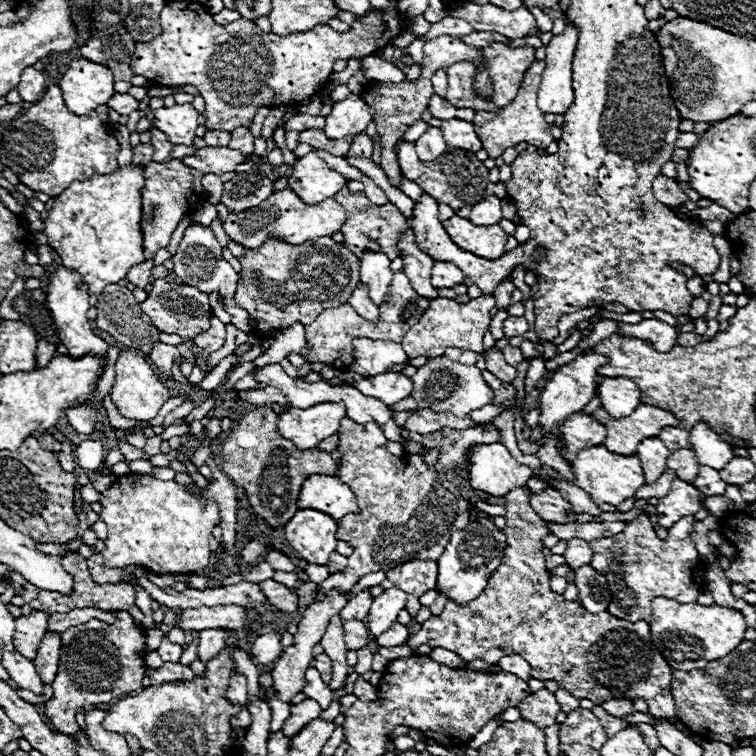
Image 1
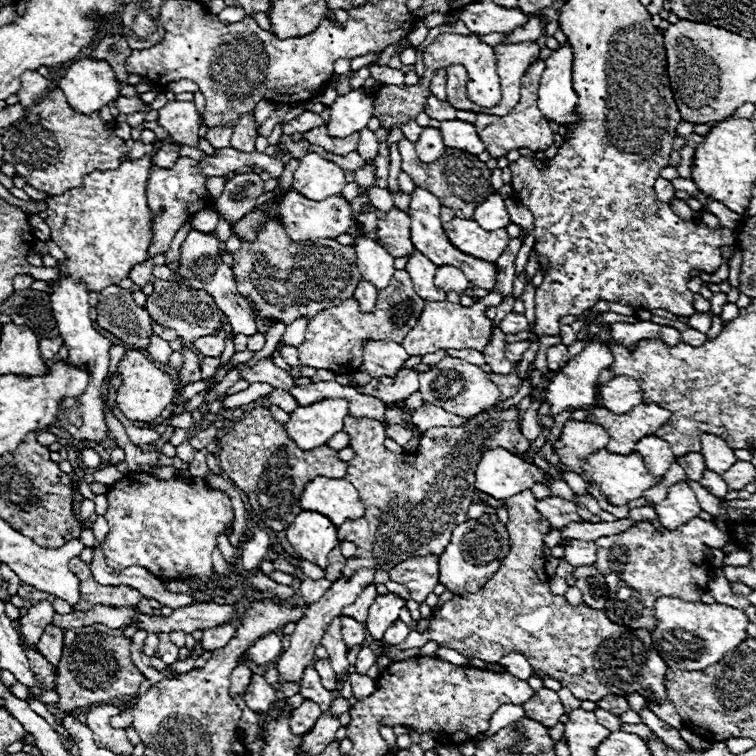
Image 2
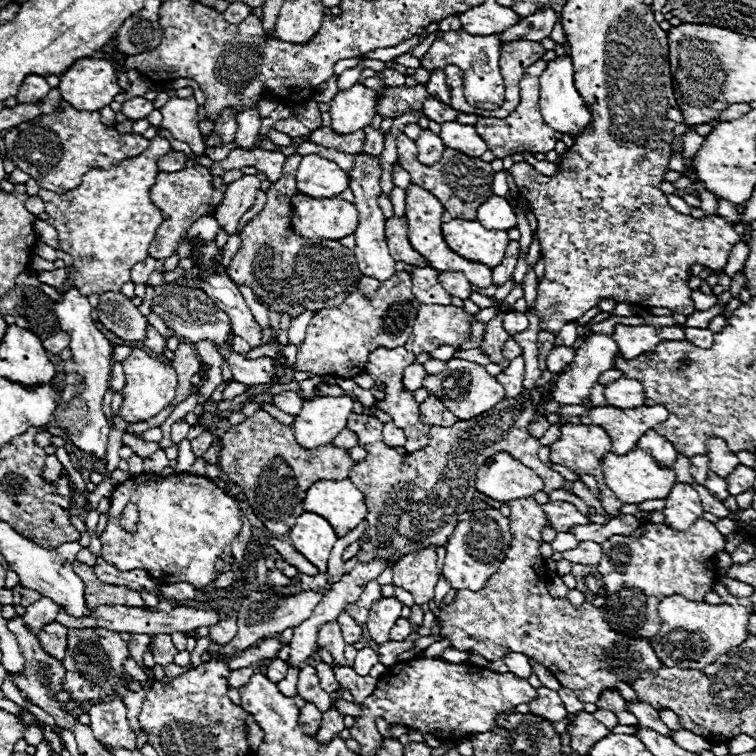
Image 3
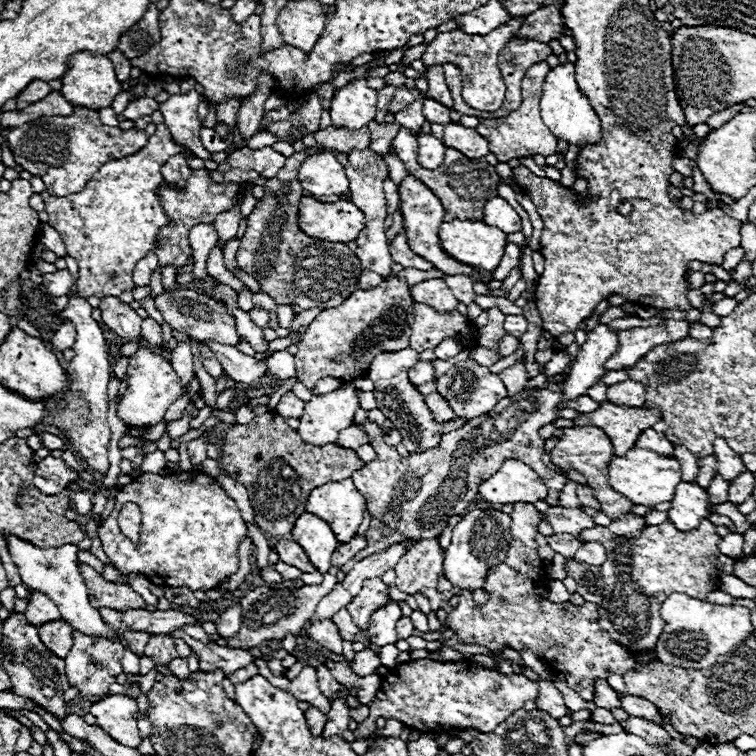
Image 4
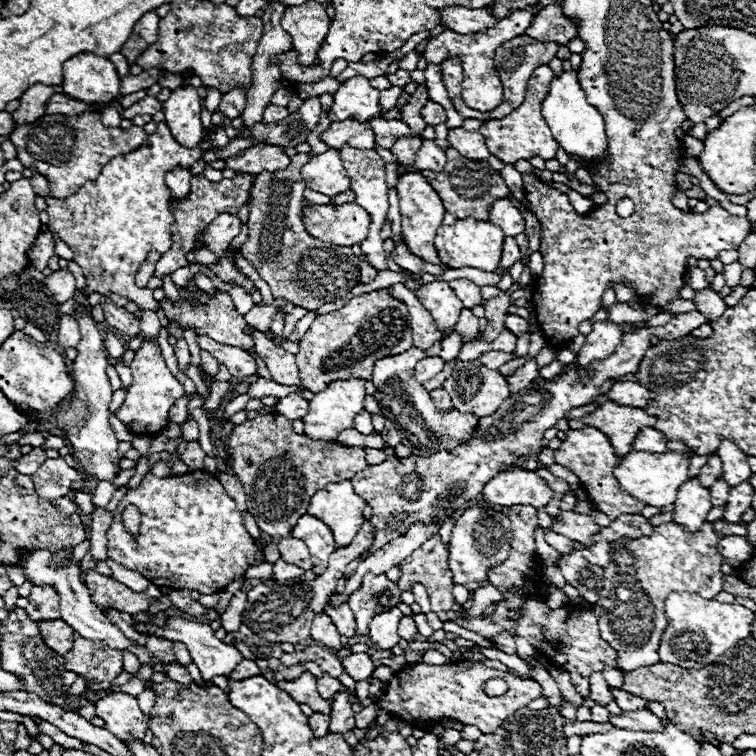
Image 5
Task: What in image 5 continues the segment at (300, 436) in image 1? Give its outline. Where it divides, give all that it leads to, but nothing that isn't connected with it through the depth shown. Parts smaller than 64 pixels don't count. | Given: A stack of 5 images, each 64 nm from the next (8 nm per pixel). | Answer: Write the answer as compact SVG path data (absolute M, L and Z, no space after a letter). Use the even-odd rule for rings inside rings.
M350 378L350 380L336 380L330 384L330 388L314 394L314 398L310 400L310 412L302 418L304 422L304 436L308 436L310 440L322 440L322 442L334 442L336 436L346 430L346 428L354 428L354 418L356 414L364 408L364 384L358 378Z

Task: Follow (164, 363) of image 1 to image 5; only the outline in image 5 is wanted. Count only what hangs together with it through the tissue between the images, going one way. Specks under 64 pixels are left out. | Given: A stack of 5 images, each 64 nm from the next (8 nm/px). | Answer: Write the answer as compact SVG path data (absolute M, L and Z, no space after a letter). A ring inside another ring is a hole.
M142 310L142 318L140 318L140 332L150 338L150 340L156 340L158 334L160 334L160 322L158 322L158 316L150 310Z

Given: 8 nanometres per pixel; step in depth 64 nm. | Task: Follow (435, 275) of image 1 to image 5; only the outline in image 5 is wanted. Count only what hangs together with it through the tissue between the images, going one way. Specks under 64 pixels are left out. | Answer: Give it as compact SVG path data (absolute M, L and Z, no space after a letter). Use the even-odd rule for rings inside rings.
M458 278L458 280L450 280L448 282L450 288L454 288L456 296L462 300L462 304L466 308L472 308L476 304L482 304L482 294L478 290L478 286L474 282L470 282L468 278Z

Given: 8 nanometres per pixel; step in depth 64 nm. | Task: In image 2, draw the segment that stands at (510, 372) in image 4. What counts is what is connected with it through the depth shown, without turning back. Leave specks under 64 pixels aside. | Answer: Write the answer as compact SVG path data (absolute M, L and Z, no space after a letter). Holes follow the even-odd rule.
M516 370L508 376L498 376L498 374L488 374L488 380L492 380L494 384L498 384L498 390L502 392L500 400L506 400L506 398L512 398L516 392L518 392L518 386L520 386L520 378L516 376Z

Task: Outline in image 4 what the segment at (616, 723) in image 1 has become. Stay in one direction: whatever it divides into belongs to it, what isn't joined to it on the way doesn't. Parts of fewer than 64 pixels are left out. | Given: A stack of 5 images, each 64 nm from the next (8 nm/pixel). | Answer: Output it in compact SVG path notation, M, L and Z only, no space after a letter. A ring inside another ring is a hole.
M596 708L596 710L592 712L592 720L598 722L598 724L604 724L604 726L616 722L616 718L612 716L612 712L610 712L610 710L602 710L602 708Z

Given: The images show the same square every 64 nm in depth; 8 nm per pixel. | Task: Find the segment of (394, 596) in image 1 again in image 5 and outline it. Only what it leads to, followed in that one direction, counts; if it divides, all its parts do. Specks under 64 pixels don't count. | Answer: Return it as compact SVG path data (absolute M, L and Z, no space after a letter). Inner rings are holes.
M394 606L378 616L372 618L370 622L370 642L376 650L388 650L398 644L398 622L402 618L402 612Z

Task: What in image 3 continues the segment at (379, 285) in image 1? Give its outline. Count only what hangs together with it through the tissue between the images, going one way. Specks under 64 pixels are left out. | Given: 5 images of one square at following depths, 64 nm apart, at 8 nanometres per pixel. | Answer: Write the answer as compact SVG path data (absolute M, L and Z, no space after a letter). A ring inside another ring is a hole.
M356 154L356 162L354 168L348 170L350 176L350 188L354 192L354 204L358 208L358 228L356 228L356 264L360 268L362 274L366 276L374 276L376 280L380 280L380 284L384 280L388 280L390 276L394 276L394 260L386 248L386 236L384 236L384 216L382 210L378 206L378 194L380 190L380 160L378 156L366 156L366 154Z

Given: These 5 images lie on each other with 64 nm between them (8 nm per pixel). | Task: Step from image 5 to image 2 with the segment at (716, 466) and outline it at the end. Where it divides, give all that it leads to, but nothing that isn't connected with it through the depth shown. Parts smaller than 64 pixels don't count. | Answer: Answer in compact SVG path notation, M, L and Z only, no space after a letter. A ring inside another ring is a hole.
M690 452L690 454L686 454L686 456L678 456L674 462L684 468L688 480L696 480L696 482L702 478L702 472L704 472L704 468L706 468L704 458L702 458L698 452Z

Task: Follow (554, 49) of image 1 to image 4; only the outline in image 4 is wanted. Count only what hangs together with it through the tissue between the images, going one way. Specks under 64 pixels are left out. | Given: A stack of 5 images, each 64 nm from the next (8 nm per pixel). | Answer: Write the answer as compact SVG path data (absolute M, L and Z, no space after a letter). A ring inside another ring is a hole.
M572 62L558 64L558 66L554 66L548 72L548 76L544 78L544 90L542 90L542 98L540 98L542 120L554 132L554 136L564 138L570 144L576 144L576 146L594 144L602 136L600 120L598 120L596 112L592 110L588 98L580 92L574 76L576 76L576 72L574 72L574 64Z

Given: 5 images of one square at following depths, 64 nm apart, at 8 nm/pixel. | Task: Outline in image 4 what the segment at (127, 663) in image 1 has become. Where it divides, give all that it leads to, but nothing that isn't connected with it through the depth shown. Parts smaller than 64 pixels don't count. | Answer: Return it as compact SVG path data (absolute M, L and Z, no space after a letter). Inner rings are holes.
M78 630L72 632L72 648L66 660L66 672L70 676L70 686L78 688L80 696L106 696L108 686L122 672L120 660L126 652L126 646L120 640L110 640L102 636L86 636Z

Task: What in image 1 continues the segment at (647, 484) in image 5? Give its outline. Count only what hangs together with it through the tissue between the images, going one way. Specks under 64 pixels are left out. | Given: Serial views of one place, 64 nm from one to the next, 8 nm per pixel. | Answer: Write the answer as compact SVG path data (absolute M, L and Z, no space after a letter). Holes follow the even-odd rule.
M598 444L594 448L584 448L582 452L578 452L578 456L572 464L572 474L576 478L574 484L578 488L582 488L584 492L588 492L590 498L598 506L600 504L618 506L620 502L632 498L634 492L644 484L644 472L642 472L638 456L620 456L620 454L606 450L606 446L602 446L602 444Z

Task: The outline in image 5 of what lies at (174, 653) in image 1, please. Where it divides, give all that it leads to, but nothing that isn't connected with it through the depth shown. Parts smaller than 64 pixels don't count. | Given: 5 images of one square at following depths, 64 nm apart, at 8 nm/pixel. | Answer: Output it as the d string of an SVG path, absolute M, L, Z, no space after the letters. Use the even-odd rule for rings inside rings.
M150 636L148 642L146 642L146 650L154 658L158 658L160 662L172 662L172 660L176 660L174 650L172 650L172 640L162 640L158 636Z

